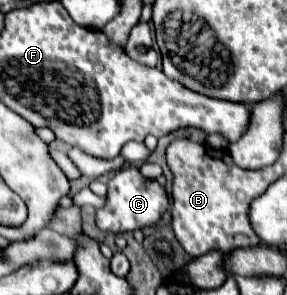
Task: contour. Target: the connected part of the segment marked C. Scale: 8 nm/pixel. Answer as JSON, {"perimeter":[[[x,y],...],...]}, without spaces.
{"perimeter":[[[122,167],[110,181],[108,181],[108,201],[102,209],[96,211],[96,223],[102,231],[122,233],[122,231],[136,231],[150,225],[156,225],[170,205],[166,189],[156,179],[146,179],[138,167]]]}

